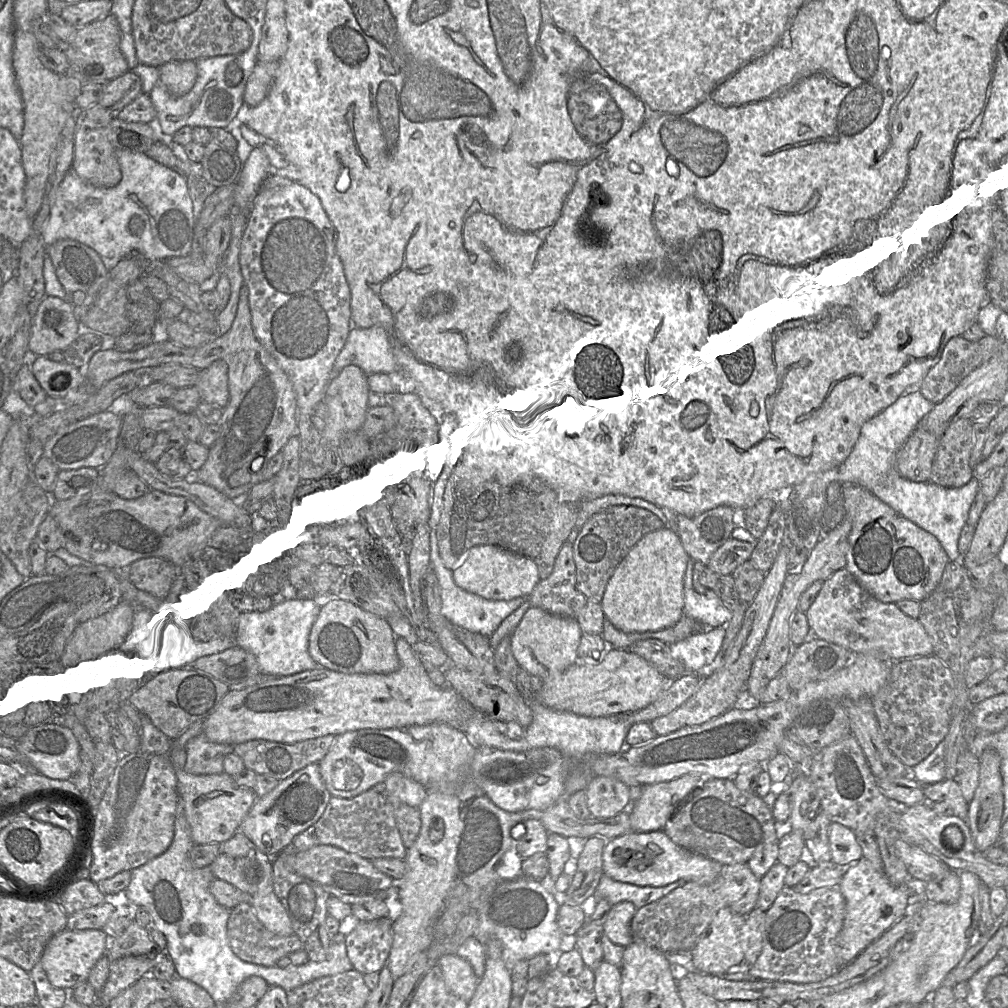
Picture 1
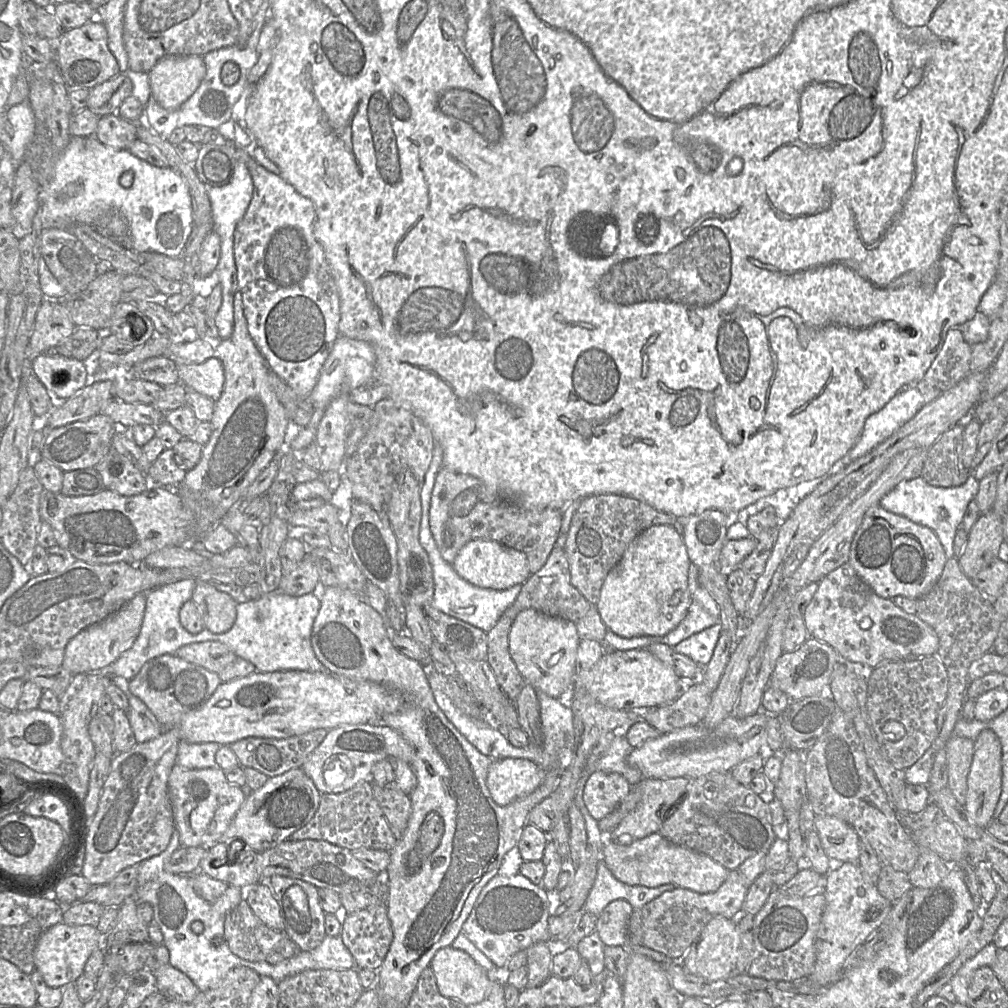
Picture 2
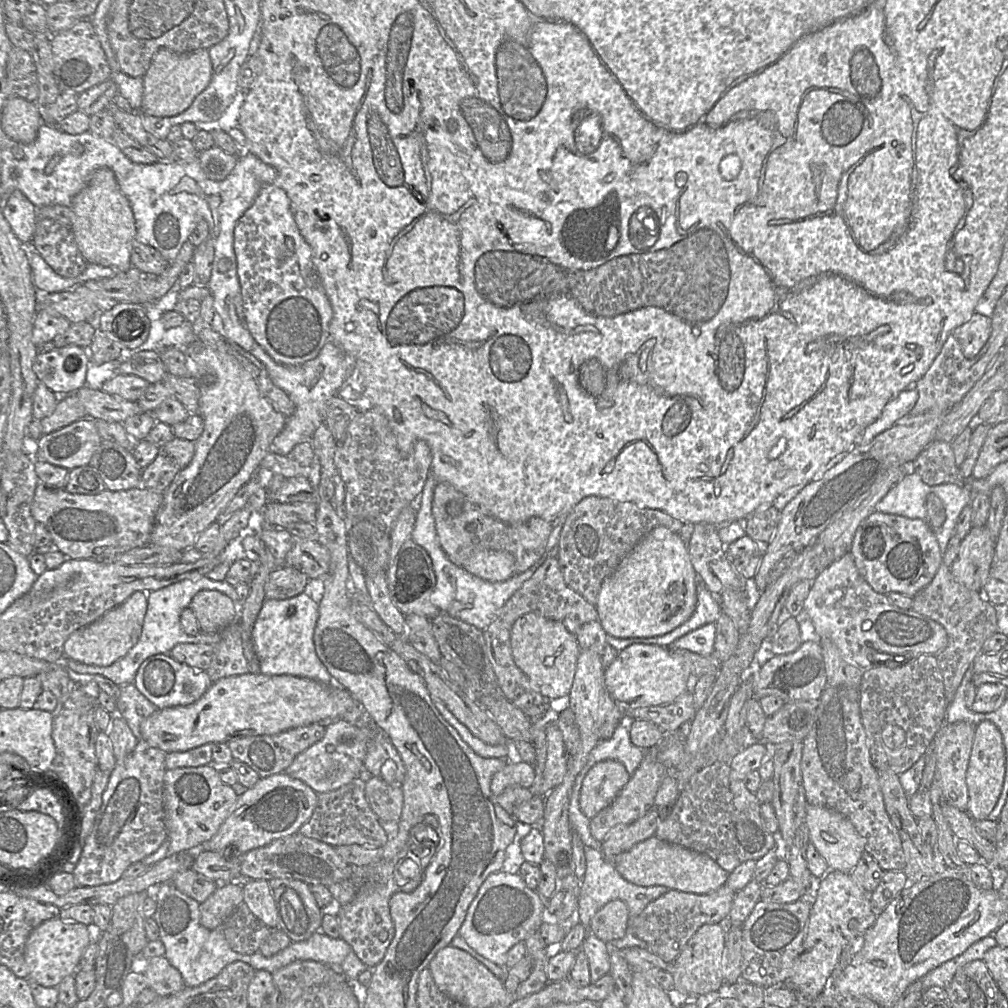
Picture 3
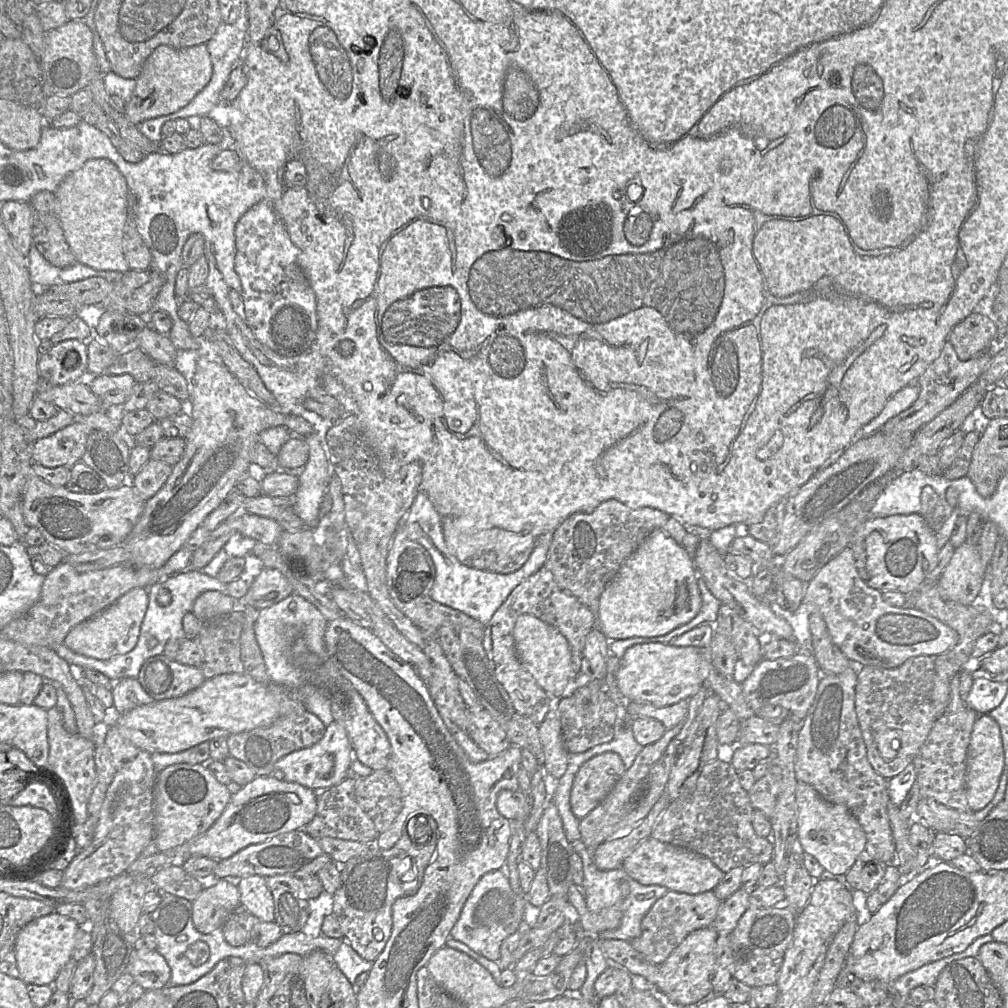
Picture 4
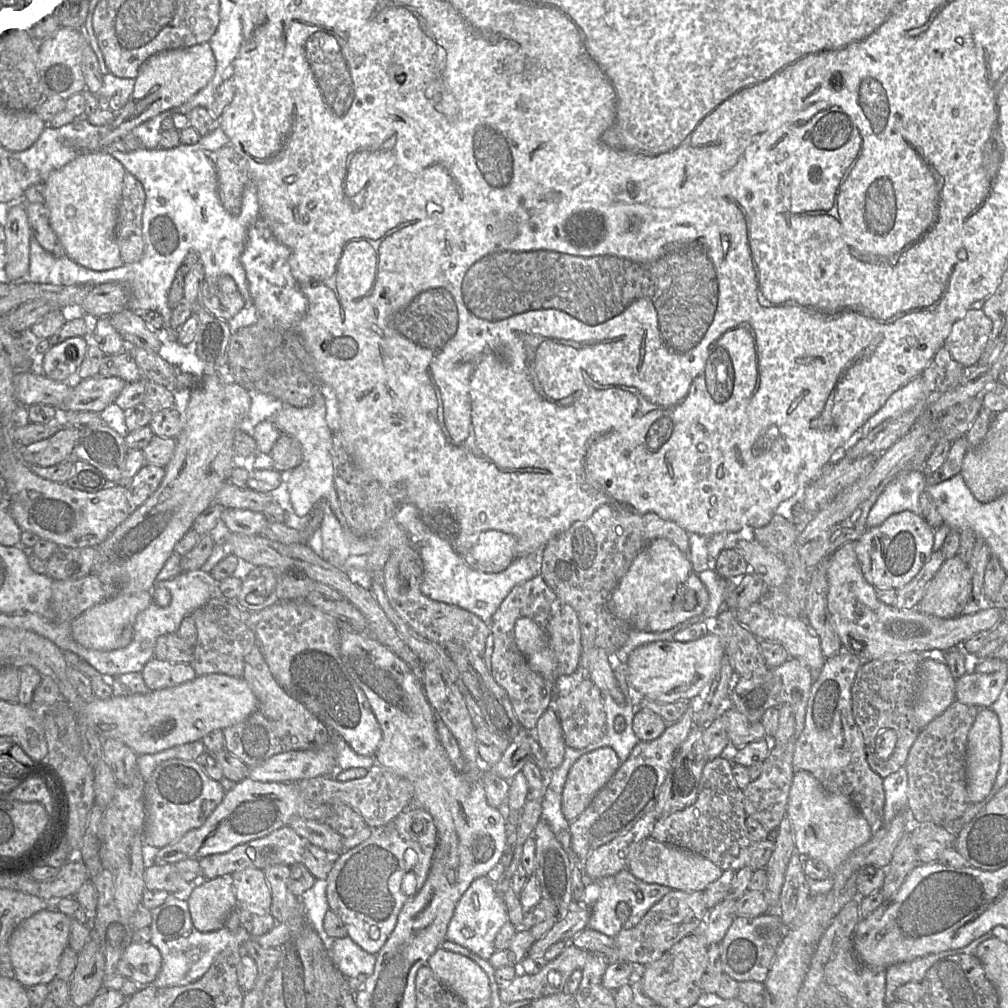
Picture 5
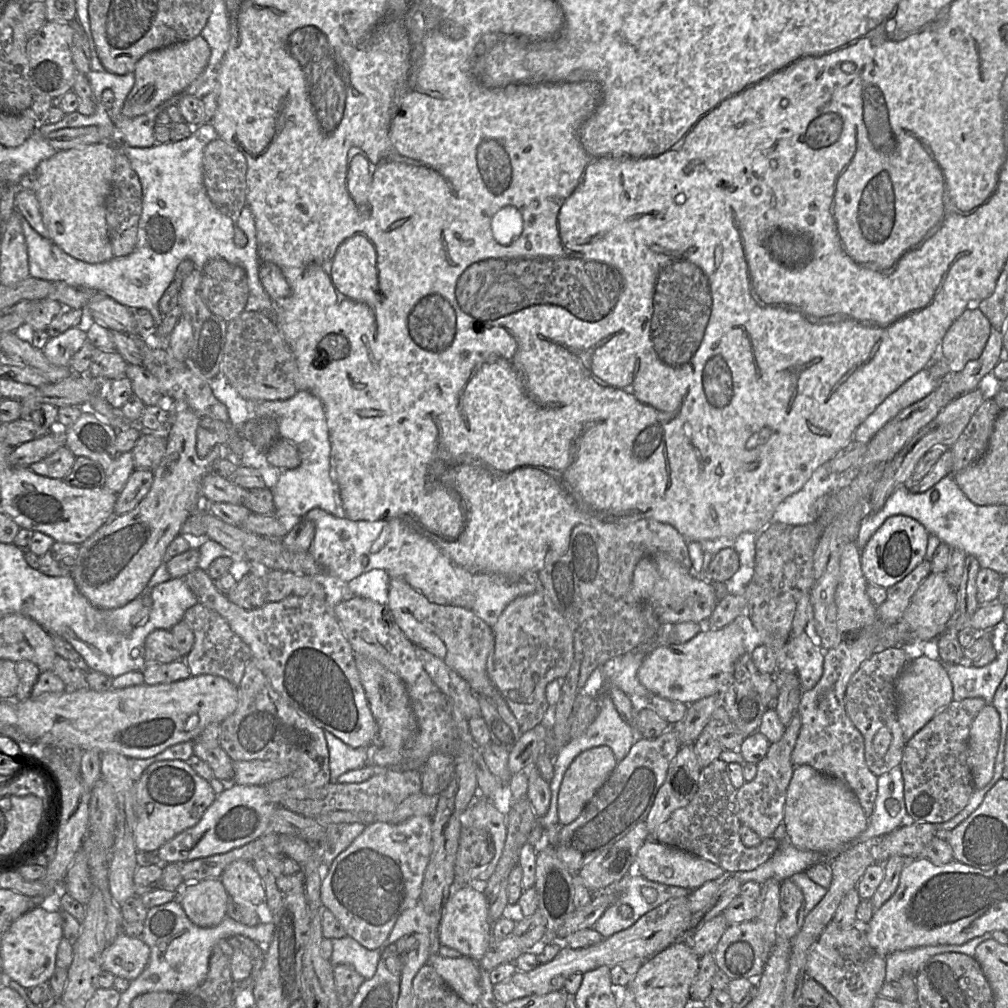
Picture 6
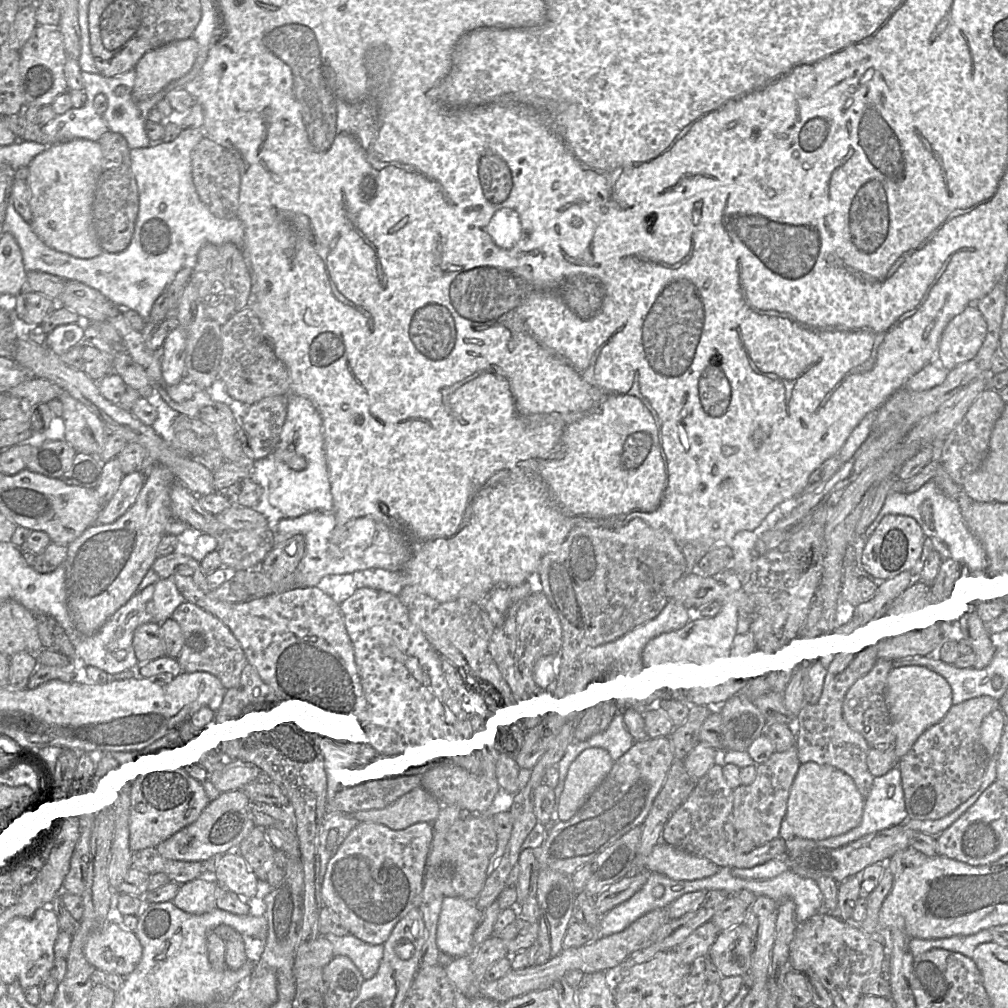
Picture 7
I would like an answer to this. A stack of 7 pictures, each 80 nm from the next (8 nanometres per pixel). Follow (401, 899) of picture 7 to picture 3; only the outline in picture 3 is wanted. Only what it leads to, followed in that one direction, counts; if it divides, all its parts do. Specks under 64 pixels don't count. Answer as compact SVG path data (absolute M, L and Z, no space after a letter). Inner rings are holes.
M417 824L411 829L406 846L393 859L381 859L376 863L365 866L352 865L349 880L355 888L355 896L351 902L341 905L337 913L340 938L351 947L356 956L370 969L377 966L383 959L394 937L394 924L389 910L391 896L396 892L414 890L422 879L424 869L435 855L433 854L434 844L439 842L439 836L433 829L427 826L429 830L428 837L431 841L423 842L423 844L429 843L431 846L423 851L416 835L413 835L423 824Z

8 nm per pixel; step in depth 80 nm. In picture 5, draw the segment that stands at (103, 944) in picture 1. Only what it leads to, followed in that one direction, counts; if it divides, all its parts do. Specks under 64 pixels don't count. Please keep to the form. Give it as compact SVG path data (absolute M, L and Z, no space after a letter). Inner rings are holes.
M42 910L24 920L13 932L10 959L15 979L25 988L49 983L56 977L61 955L68 947L71 918L61 912Z

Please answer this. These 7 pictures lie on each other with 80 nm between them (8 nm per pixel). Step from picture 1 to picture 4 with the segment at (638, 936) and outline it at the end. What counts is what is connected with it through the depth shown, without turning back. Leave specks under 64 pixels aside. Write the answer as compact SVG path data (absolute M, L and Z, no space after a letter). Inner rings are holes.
M669 890L656 900L641 921L641 935L630 941L635 950L659 965L694 930L712 926L721 904L713 891L687 894Z

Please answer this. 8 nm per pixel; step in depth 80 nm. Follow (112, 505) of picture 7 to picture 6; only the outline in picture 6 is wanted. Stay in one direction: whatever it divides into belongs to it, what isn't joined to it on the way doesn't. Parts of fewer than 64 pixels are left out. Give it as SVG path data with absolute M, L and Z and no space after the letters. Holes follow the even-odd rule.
M135 469L123 489L117 494L114 513L116 516L133 510L149 492L153 483L153 470Z

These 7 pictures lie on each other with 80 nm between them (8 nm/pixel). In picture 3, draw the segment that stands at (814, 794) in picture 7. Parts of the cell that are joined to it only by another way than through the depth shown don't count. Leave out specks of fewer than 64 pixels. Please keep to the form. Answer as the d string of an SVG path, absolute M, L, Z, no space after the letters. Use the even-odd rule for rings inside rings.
M806 802L805 823L809 830L809 840L824 858L831 870L850 873L864 851L864 839L852 822L839 812L826 807L809 805Z

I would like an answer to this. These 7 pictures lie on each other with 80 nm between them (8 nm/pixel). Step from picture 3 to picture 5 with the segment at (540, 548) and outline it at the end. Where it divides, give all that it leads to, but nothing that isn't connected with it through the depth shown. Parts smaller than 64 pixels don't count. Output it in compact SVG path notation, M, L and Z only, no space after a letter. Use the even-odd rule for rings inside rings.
M488 530L481 533L462 558L481 572L499 573L506 570L518 556L517 541L512 535L499 530Z

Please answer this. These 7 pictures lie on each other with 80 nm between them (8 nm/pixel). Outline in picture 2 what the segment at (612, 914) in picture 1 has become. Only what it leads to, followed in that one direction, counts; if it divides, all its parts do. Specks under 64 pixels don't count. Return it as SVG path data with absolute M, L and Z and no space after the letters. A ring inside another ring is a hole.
M627 900L611 901L597 916L596 932L604 946L622 946L628 943L627 925L633 912Z

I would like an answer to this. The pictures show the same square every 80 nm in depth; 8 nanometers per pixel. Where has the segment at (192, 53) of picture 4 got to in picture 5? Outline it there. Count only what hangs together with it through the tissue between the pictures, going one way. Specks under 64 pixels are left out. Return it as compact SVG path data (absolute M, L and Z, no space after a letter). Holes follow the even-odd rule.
M208 42L190 47L168 49L151 55L140 66L133 91L123 108L115 113L114 120L108 125L98 126L98 133L93 137L77 139L71 144L84 152L97 151L102 147L111 146L115 140L121 139L134 127L161 112L187 102L207 85L214 71L215 58Z

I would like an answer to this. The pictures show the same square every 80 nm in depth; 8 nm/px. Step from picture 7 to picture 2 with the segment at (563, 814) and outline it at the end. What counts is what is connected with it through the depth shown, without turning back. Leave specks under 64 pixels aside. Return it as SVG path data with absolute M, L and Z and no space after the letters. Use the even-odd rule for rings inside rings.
M593 772L583 789L583 801L597 821L611 813L629 794L631 785L616 772Z

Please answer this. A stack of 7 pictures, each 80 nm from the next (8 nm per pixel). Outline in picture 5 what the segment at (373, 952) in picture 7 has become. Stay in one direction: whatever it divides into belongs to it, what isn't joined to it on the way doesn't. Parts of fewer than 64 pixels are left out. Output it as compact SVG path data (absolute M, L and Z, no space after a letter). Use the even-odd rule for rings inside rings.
M347 936L331 941L330 958L346 978L359 974L370 976L376 962L376 955L365 952Z

